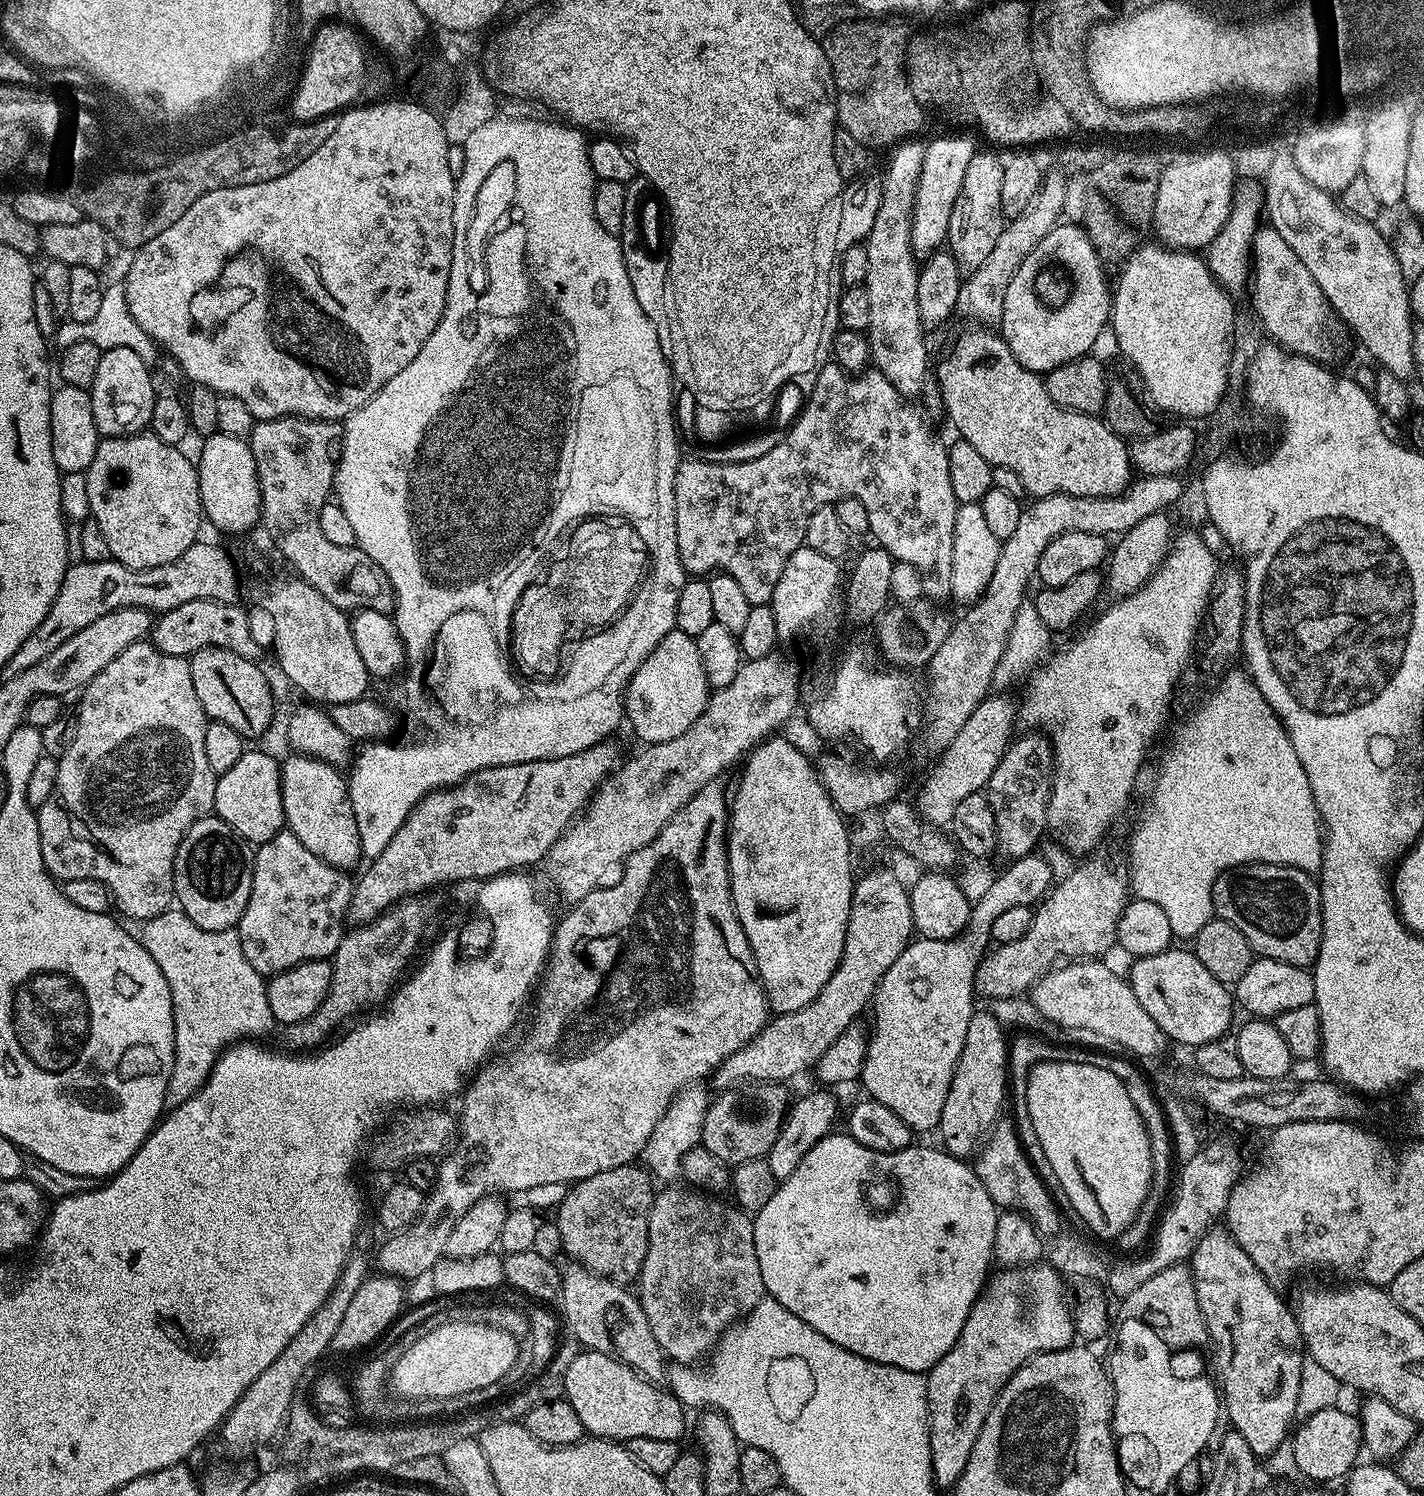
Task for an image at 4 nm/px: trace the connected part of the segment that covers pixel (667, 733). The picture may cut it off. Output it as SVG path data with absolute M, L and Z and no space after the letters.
M672 631L662 639L657 648L648 653L647 658L641 661L638 670L628 681L624 691L624 716L627 725L630 724L633 732L645 745L670 741L679 734L684 734L697 721L705 710L710 695L707 667L701 658L697 639L684 632Z

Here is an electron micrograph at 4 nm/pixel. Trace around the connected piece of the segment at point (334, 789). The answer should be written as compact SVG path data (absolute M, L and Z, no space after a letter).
M289 755L280 765L282 806L287 831L292 832L294 838L298 838L298 842L302 842L302 846L306 846L306 850L310 850L310 854L316 854L322 862L335 868L352 870L352 867L362 860L362 853L354 810L351 809L351 799L348 796L348 782L345 773L340 773L340 771L341 769L337 765L328 764L316 757Z

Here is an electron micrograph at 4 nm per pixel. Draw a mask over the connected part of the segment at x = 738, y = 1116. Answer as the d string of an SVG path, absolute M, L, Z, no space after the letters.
M745 1082L734 1088L723 1089L706 1110L700 1144L725 1166L735 1166L747 1160L767 1157L774 1138L784 1125L790 1107L790 1095L783 1083L765 1084Z

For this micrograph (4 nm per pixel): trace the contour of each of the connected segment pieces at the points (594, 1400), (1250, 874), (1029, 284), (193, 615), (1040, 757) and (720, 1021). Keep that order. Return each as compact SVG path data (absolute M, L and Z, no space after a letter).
M582 1350L570 1362L570 1370L566 1370L563 1399L574 1406L574 1414L582 1418L585 1433L593 1437L617 1442L634 1438L679 1441L684 1432L686 1409L671 1391L661 1388L609 1353Z
M1241 864L1238 868L1230 868L1214 882L1212 887L1212 911L1219 919L1230 922L1230 926L1238 926L1238 930L1242 930L1242 934L1246 934L1246 942L1250 942L1252 951L1257 957L1286 962L1290 966L1306 969L1311 969L1315 965L1320 949L1320 939L1322 938L1322 906L1320 905L1320 885L1309 873L1297 868L1288 868L1285 864Z
M1057 223L1056 227L1051 228L1046 238L1042 238L1042 242L1038 242L1038 246L1030 250L1026 262L1018 266L1006 290L1002 318L998 325L1016 361L1026 370L1037 374L1047 374L1079 356L1089 355L1100 336L1100 331L1103 328L1105 331L1112 311L1110 284L1104 281L1105 265L1093 250L1083 228L1076 224L1074 226L1064 223Z
M195 600L174 606L174 610L155 617L150 629L151 643L159 652L185 658L203 648L225 648L249 658L259 657L260 648L252 637L252 624L238 605L236 602L223 604L217 600Z
M1041 736L1013 739L994 774L990 774L986 795L994 810L996 848L1007 858L1033 855L1044 828L1049 827L1048 796L1052 793L1050 769L1054 764L1054 753L1051 743Z
M712 780L694 798L679 808L662 826L658 838L650 842L642 850L632 855L624 865L622 878L614 886L599 888L596 892L586 894L577 904L567 909L564 917L559 917L554 928L552 947L544 966L543 973L534 992L536 1013L532 1016L532 1025L528 1028L528 1037L513 1050L509 1056L497 1055L471 1077L466 1091L463 1093L464 1105L460 1108L460 1141L456 1149L449 1151L439 1161L435 1169L434 1187L427 1193L424 1207L421 1208L416 1221L400 1232L391 1233L384 1245L379 1245L374 1256L376 1264L385 1276L394 1276L397 1280L411 1282L419 1276L427 1277L432 1267L444 1256L446 1238L450 1238L450 1230L483 1196L504 1192L528 1192L531 1188L544 1188L547 1184L564 1184L571 1186L578 1180L585 1180L594 1174L602 1174L602 1170L614 1170L614 1166L631 1164L643 1153L646 1138L654 1130L658 1118L670 1106L670 1102L683 1088L691 1088L700 1079L711 1077L720 1067L720 1063L730 1054L742 1050L770 1019L768 1000L764 997L764 987L756 975L752 963L752 947L748 945L746 934L740 925L736 907L732 901L732 877L728 875L728 814L730 796L724 793L724 780Z

